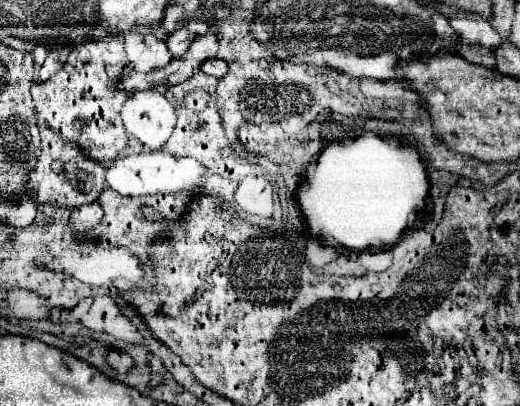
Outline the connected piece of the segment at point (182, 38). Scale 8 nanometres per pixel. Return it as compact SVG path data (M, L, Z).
M179 29L179 31L171 33L171 35L167 37L169 53L171 53L173 57L181 57L181 55L185 55L185 51L189 49L189 45L191 45L193 39L195 39L195 35L189 33L187 29Z

